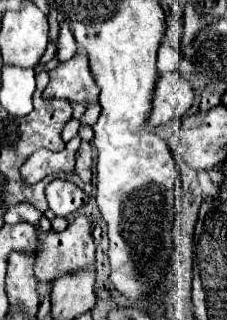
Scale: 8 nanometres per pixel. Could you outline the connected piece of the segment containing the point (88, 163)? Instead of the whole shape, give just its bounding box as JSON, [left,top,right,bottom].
[75,142,95,182]

